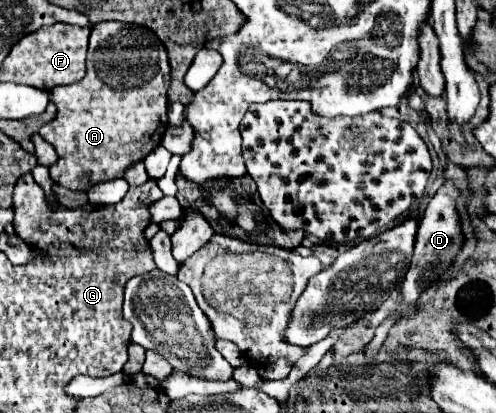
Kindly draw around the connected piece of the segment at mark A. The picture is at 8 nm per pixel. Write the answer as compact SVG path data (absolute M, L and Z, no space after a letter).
M124 22L96 24L90 34L86 68L84 80L68 86L56 86L56 90L50 92L50 100L57 107L57 116L39 131L40 136L50 142L60 156L56 166L50 170L52 180L74 192L86 192L100 182L122 178L126 168L144 160L160 144L160 138L168 128L166 92L170 86L170 64L164 44L160 44L156 34L148 28Z

